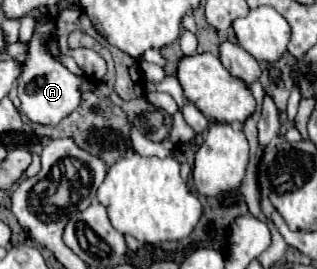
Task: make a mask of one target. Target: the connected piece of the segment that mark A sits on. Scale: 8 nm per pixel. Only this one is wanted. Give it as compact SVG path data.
M40 18L34 28L34 36L28 44L28 56L22 66L22 74L18 80L18 96L20 96L20 108L28 116L30 122L34 124L44 124L44 126L54 126L60 124L74 108L78 108L78 100L82 98L82 88L94 90L82 76L72 74L66 66L56 62L48 52L46 52L46 40L48 34L52 34L54 22L52 18Z

